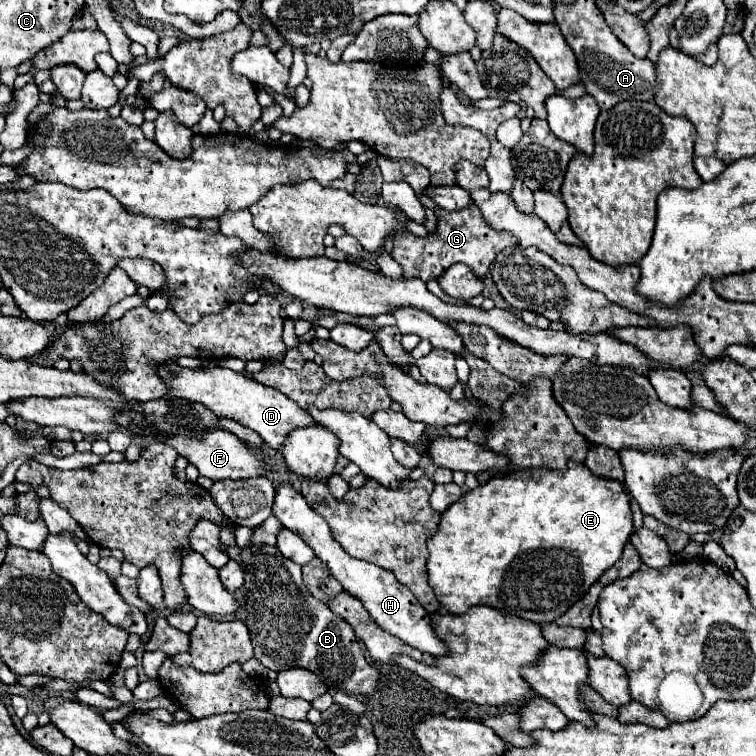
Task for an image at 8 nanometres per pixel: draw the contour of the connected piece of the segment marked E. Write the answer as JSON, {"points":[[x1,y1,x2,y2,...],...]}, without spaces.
{"points":[[568,461,566,471,546,467,518,469,508,475,496,475,464,493,442,513,438,531,428,541,428,581,442,607,454,615,466,613,472,605,492,605,534,623,554,621,620,559,630,535,630,497,620,481,598,477,576,461]]}

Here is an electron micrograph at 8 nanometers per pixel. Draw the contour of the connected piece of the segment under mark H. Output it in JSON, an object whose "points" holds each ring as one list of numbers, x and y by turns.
{"points":[[282,483,276,487,276,499,272,505,272,513,280,519,280,523,286,529,298,533,306,541,306,545,312,547,314,555,330,569,330,573,342,585,342,589,364,605,364,609,370,613,370,617,374,619,376,625,380,625,384,631,396,635,404,643,408,643,424,653,430,653,434,657,446,653,446,647,432,631,430,615,424,611,420,601,416,601,416,597,412,597,412,593,408,593,408,587,400,585,396,581,396,577,392,573,388,573,386,569,380,569,372,563,348,557,348,553,344,553,344,549,340,549,340,545,330,535,328,523,304,501,304,497,300,497,300,493,294,487,290,487,288,483]]}

